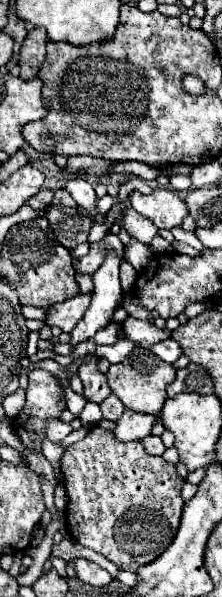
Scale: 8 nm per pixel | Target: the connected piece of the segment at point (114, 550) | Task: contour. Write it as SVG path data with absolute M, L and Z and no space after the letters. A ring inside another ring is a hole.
M94 426L88 436L76 444L72 444L64 456L62 456L62 472L64 472L64 488L66 488L66 494L68 494L68 508L66 508L66 522L68 522L68 532L74 540L78 540L82 546L86 548L92 548L94 552L106 556L110 562L114 562L120 570L130 570L130 572L136 572L140 566L146 566L148 562L156 560L172 542L178 526L180 526L180 516L182 516L182 506L184 506L184 500L180 498L180 490L182 490L182 484L184 484L184 478L176 472L176 466L166 462L162 456L150 456L144 448L144 444L140 440L132 440L132 442L120 442L112 430L104 430L100 426Z

